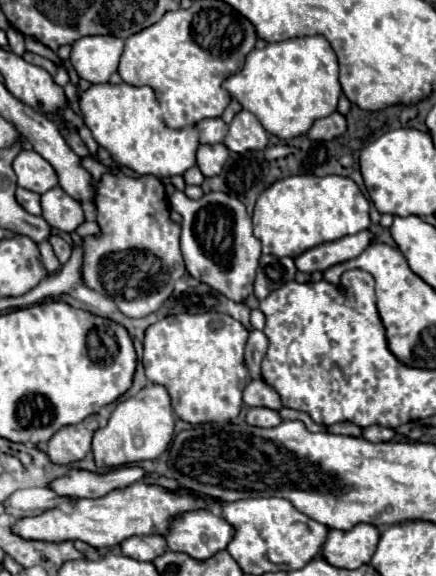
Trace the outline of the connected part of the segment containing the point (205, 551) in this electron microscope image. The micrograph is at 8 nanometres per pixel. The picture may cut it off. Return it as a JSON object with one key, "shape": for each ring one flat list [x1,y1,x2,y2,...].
{"shape":[[195,509,195,511,181,513,179,517,175,517,171,521,165,541,171,551,181,551,195,559,207,559,207,557,215,555,217,551,225,549,227,543,231,541,231,537,233,537,233,527,227,521,223,521,219,515,213,515,209,509]]}

